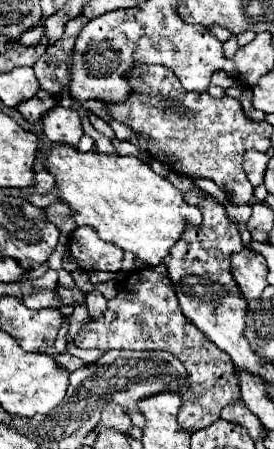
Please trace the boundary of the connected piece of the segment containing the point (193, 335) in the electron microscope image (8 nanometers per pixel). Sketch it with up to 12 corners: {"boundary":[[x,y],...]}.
{"boundary":[[163,264],[133,270],[77,348],[183,362],[179,426],[241,400],[235,366],[181,312]]}

